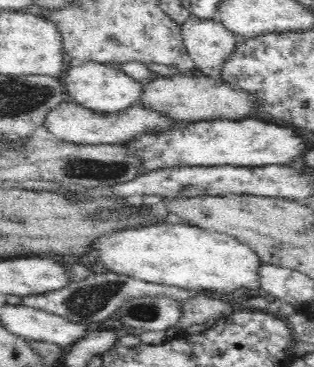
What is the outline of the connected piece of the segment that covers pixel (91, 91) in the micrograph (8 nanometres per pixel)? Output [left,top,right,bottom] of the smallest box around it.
[60,62,142,114]

